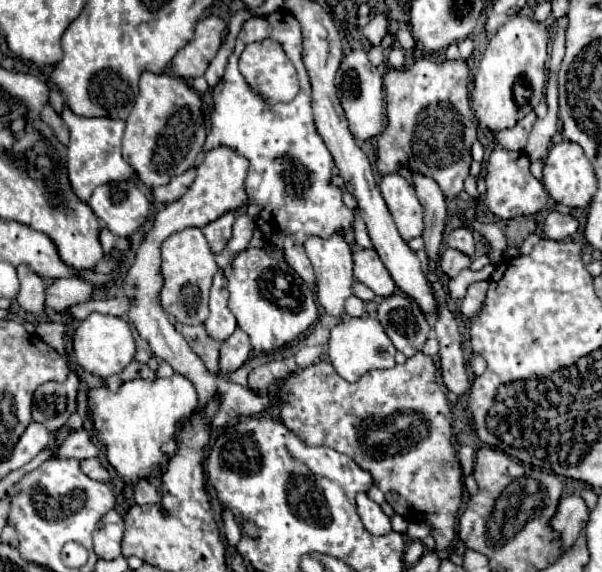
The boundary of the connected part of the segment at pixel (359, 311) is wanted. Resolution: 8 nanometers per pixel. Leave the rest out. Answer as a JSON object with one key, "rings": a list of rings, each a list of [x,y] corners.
{"rings":[[[349,297],[347,301],[345,301],[345,311],[347,311],[347,315],[351,315],[351,317],[363,317],[365,315],[365,303],[359,299],[359,297]]]}

